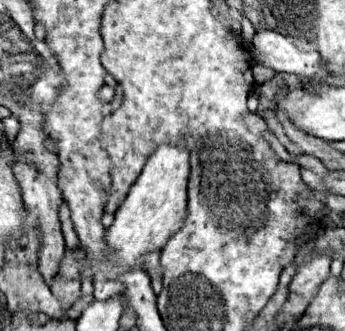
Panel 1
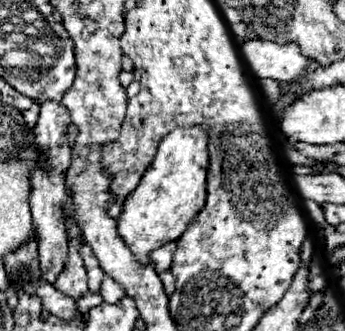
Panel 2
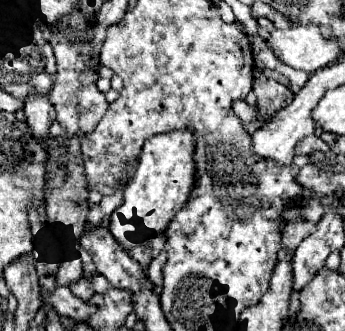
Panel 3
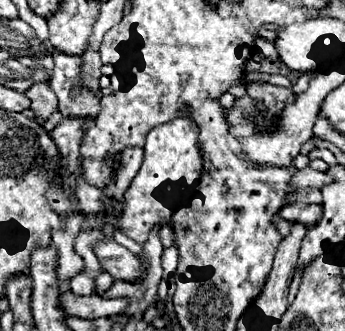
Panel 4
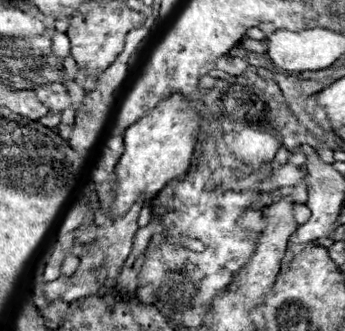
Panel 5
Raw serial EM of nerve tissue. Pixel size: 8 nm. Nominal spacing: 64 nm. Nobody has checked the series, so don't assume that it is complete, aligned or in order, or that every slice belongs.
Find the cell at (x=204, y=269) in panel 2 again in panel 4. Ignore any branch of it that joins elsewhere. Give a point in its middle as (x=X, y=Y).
(x=176, y=54)

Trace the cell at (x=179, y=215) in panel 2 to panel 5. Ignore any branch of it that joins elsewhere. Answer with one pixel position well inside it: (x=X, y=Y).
(x=162, y=144)

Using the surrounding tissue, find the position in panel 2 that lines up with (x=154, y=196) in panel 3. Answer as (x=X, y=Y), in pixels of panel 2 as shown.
(x=172, y=193)

